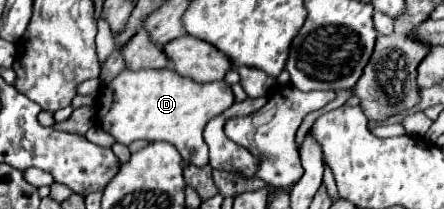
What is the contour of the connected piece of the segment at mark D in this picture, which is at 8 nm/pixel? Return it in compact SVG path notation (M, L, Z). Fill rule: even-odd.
M124 69L118 77L114 77L104 89L100 97L100 111L98 111L98 123L104 131L108 131L118 143L130 145L136 139L144 141L168 141L172 143L184 161L188 165L204 167L208 165L208 145L202 139L202 131L210 119L226 111L234 103L234 93L226 81L214 81L214 83L196 83L188 77L178 75L174 69Z

